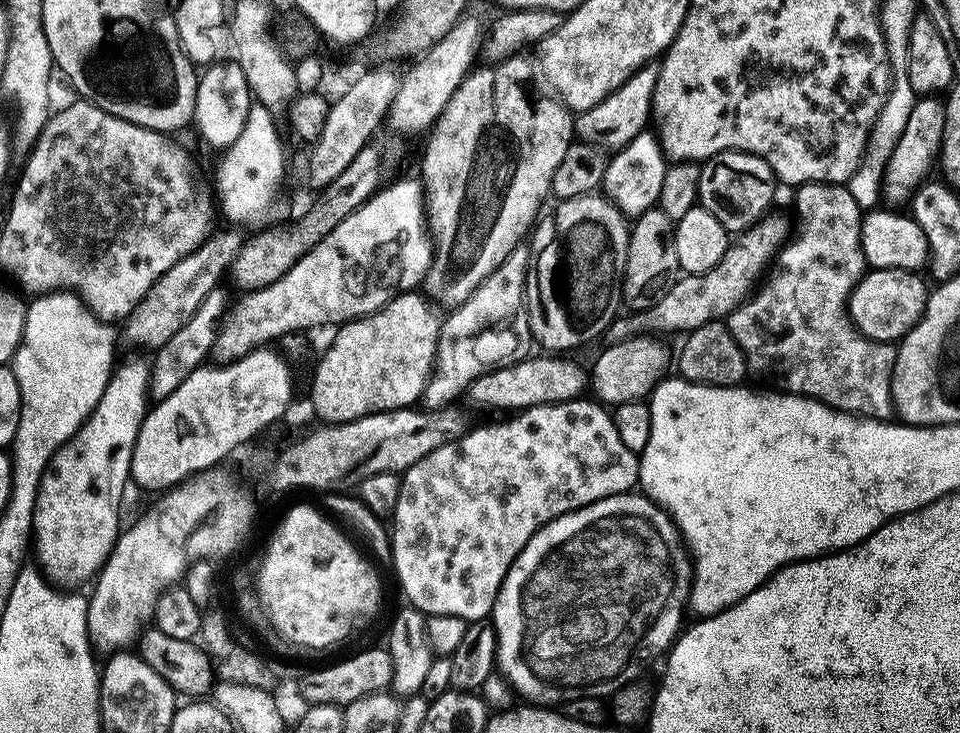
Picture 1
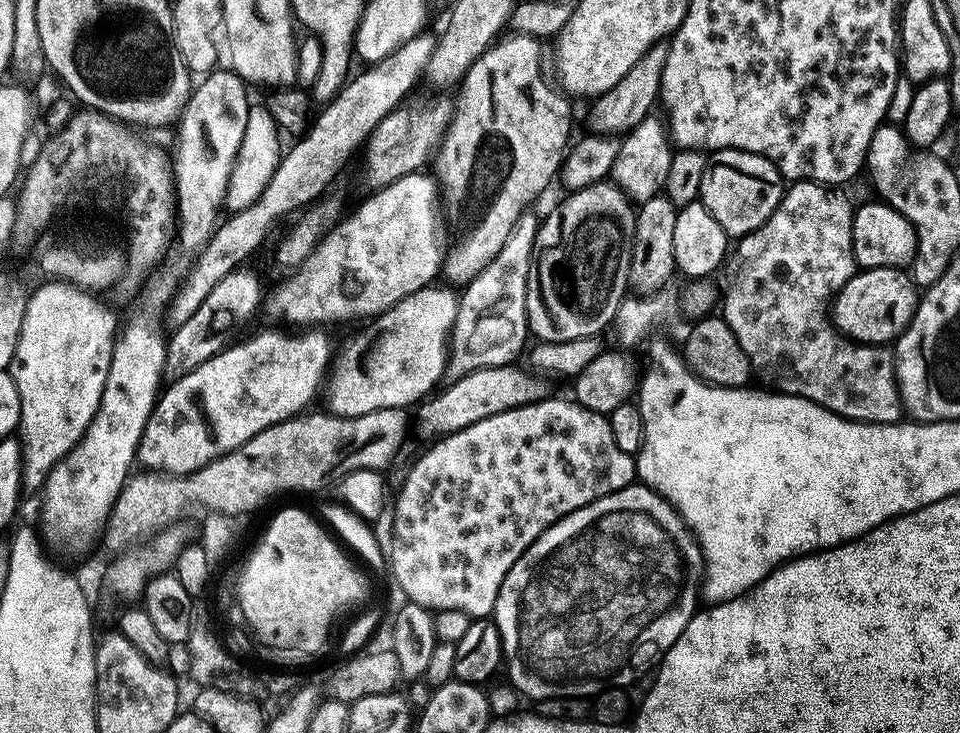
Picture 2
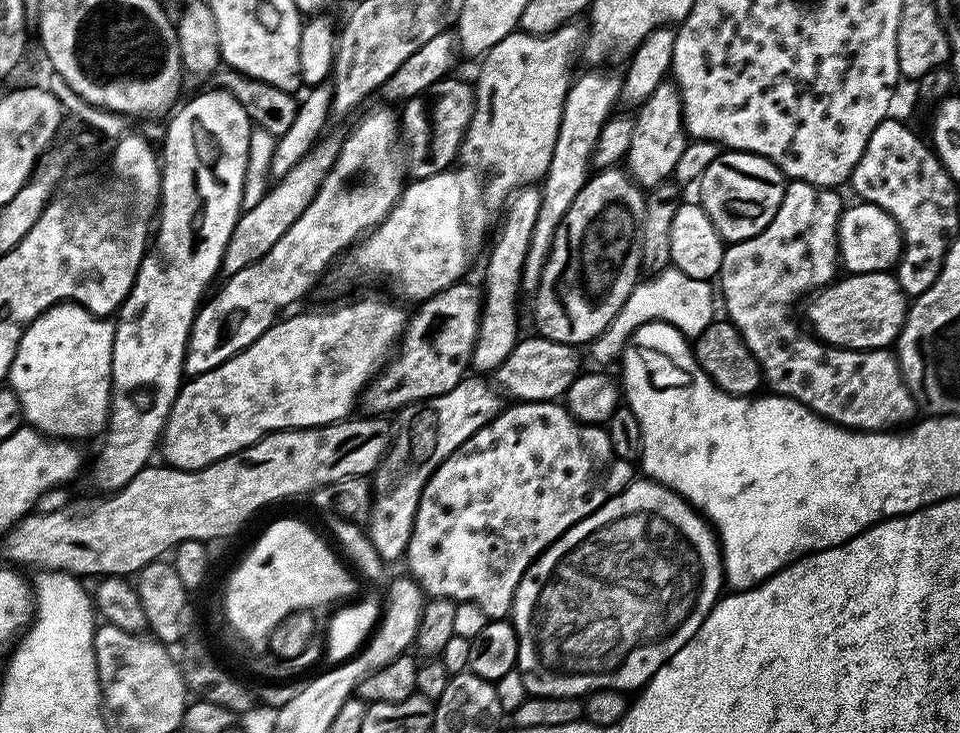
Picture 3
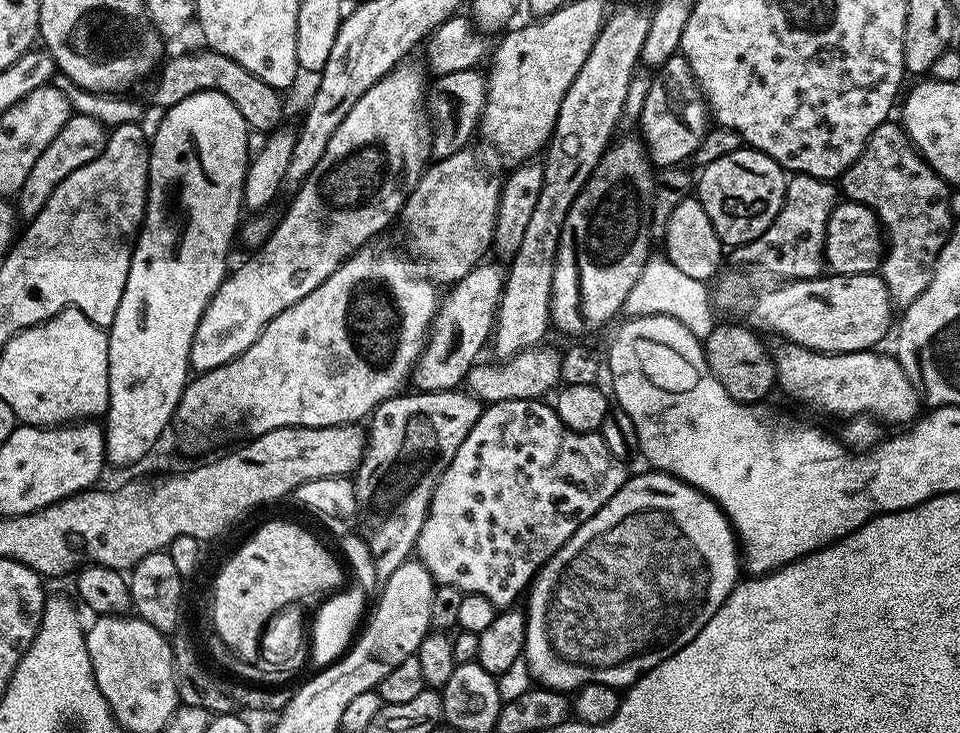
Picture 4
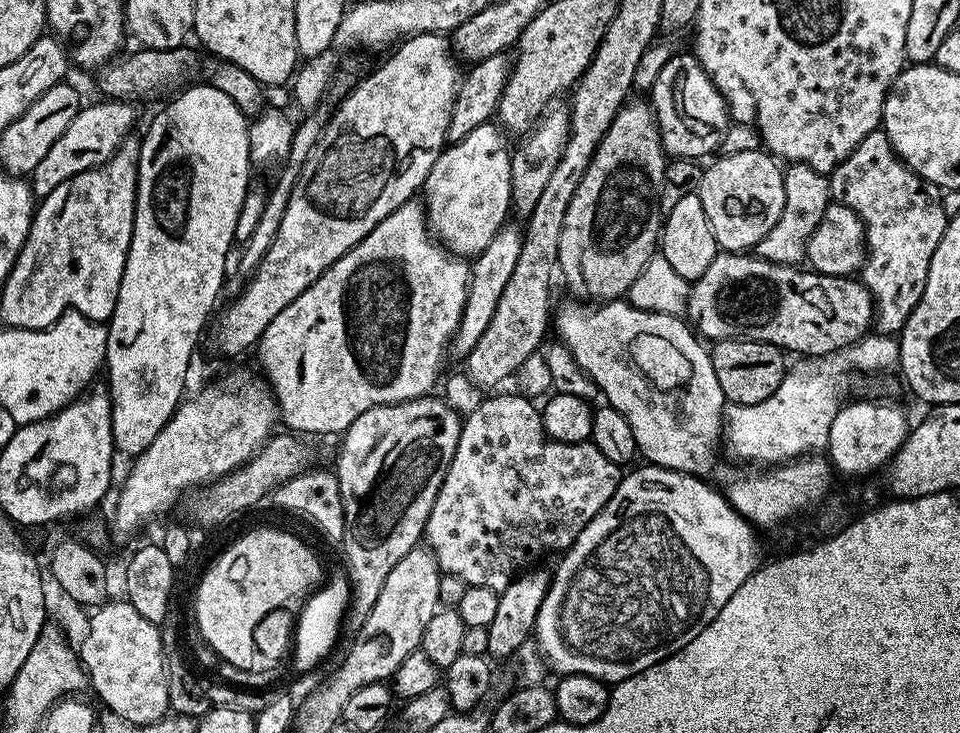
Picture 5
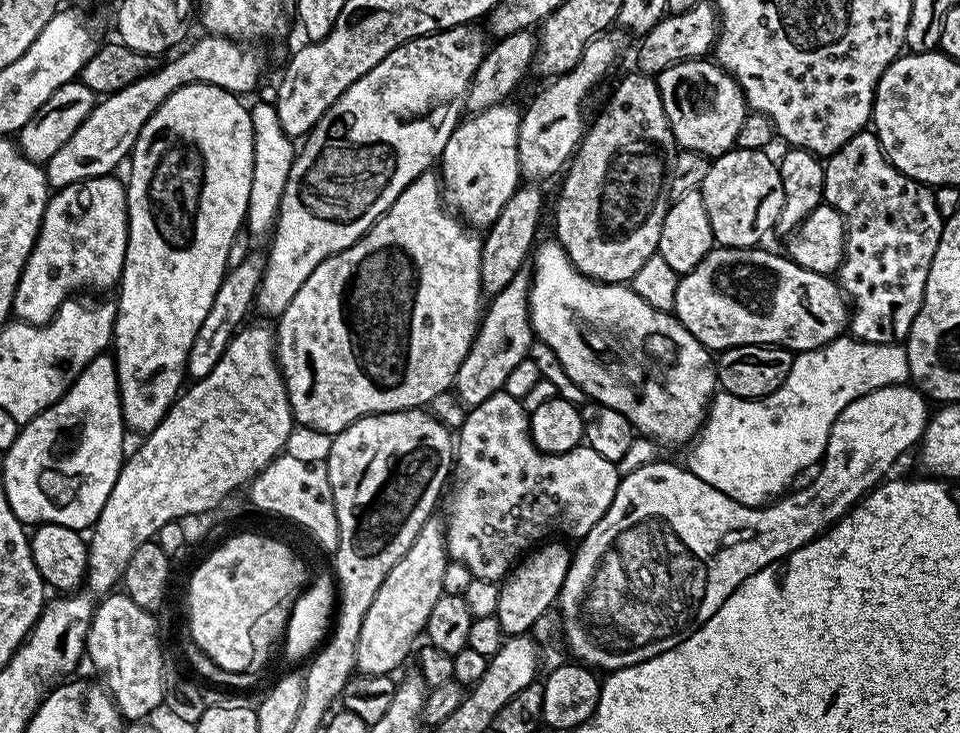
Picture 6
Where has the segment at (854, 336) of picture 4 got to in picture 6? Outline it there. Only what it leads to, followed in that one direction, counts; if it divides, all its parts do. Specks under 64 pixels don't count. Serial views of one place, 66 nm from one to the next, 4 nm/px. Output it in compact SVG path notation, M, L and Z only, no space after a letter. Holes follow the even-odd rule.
M757 246L755 248L713 247L712 251L706 254L706 258L702 258L702 262L698 262L698 266L694 266L694 270L683 273L679 277L671 311L680 324L686 326L686 330L690 330L690 334L694 334L694 338L698 338L698 342L702 347L716 354L725 352L728 348L733 348L734 346L746 346L747 344L766 344L774 348L786 348L793 354L805 352L806 350L818 350L822 346L826 346L830 342L837 340L840 336L845 335L846 329L850 324L849 301L832 276L823 276L814 270L806 270L788 259L787 255L780 253L779 256L776 252L767 252L764 246Z

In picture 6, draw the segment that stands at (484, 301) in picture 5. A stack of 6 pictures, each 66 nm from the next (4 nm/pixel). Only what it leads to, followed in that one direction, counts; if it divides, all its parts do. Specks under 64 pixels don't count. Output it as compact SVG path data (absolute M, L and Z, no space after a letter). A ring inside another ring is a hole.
M536 182L521 183L510 198L510 202L502 206L502 214L498 214L498 218L494 218L494 222L486 229L480 249L482 254L480 286L485 293L495 294L510 286L514 274L522 271L527 260L529 263L534 245L537 243L536 230L540 226L540 215L544 212L544 192L540 188L543 187Z

